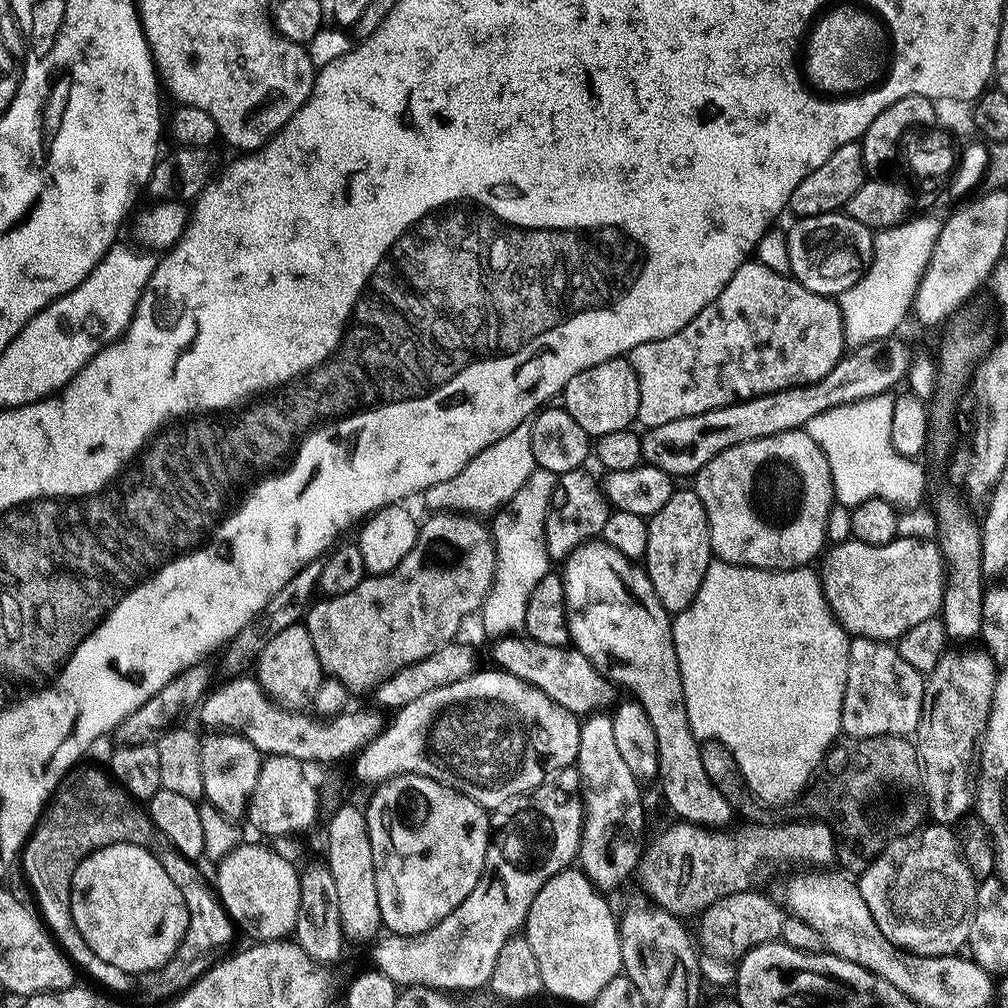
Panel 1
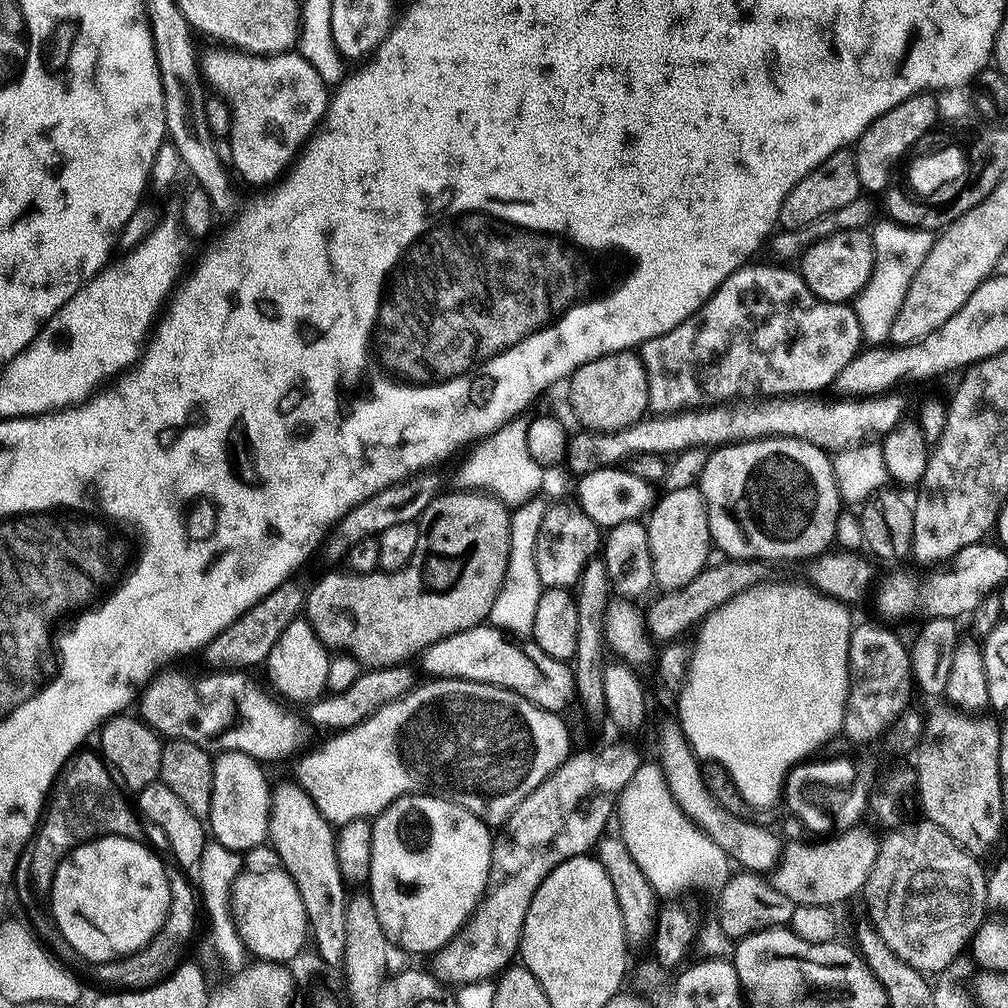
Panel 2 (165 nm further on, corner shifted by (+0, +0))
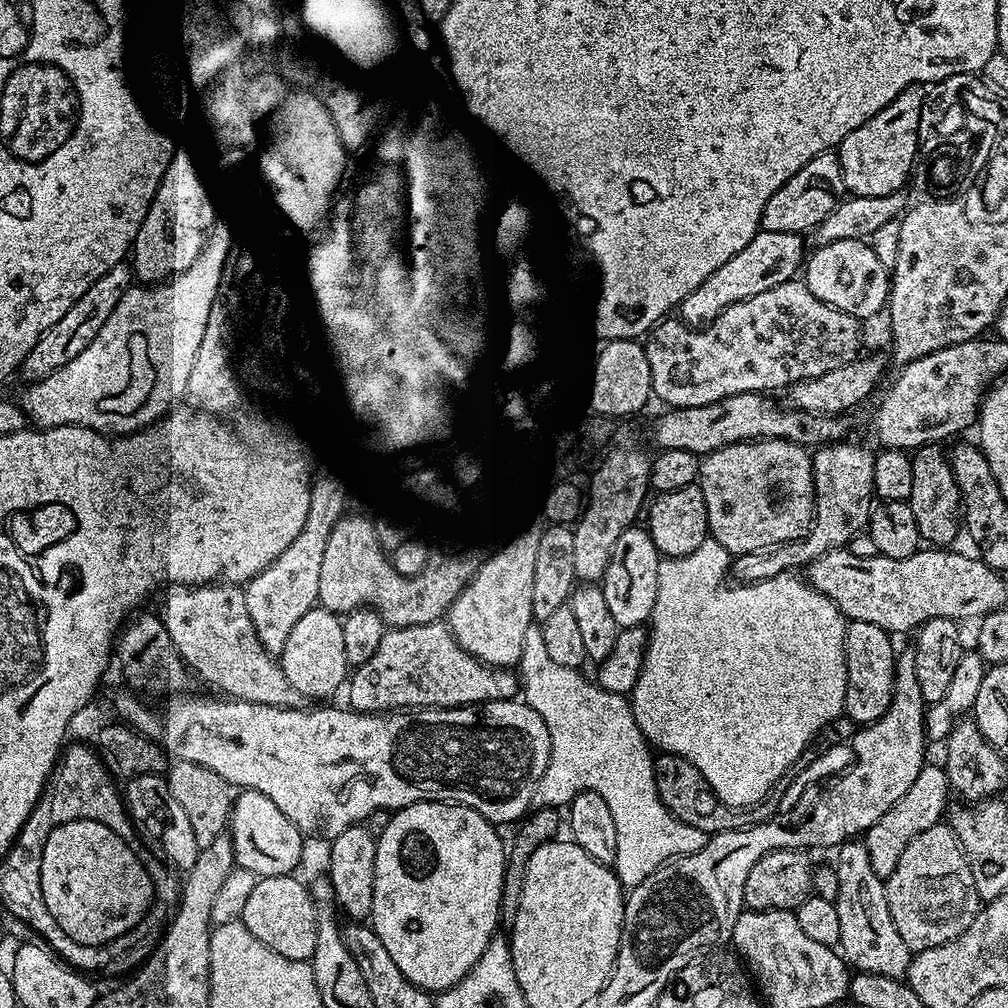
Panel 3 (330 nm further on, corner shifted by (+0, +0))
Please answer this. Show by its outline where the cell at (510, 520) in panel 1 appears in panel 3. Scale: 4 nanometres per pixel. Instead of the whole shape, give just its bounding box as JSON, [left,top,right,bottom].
[518,626,708,889]

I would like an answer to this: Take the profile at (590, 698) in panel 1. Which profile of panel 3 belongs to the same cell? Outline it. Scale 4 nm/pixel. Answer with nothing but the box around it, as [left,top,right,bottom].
[347,622,518,714]

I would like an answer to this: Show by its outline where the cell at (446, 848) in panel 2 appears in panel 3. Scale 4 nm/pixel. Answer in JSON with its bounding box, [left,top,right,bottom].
[370,800,504,994]

